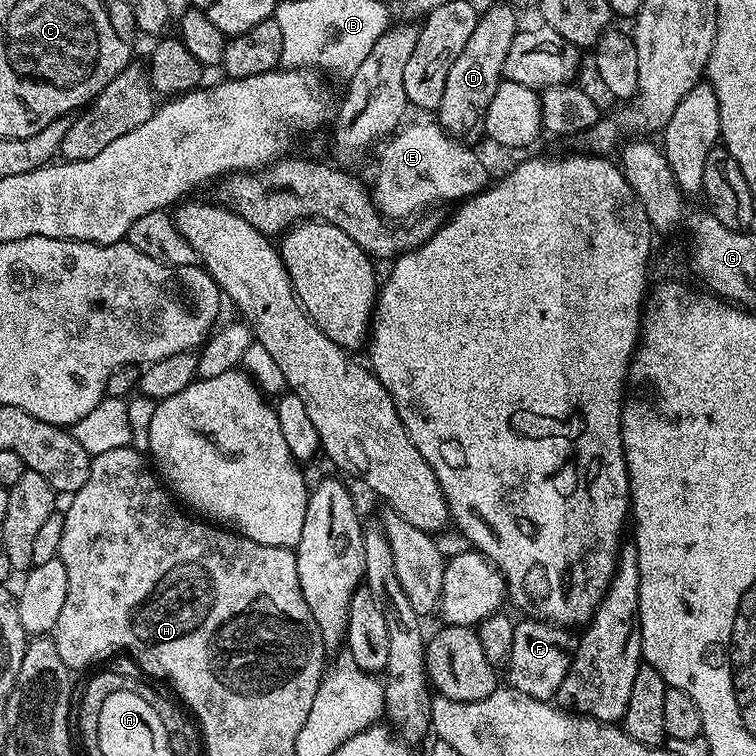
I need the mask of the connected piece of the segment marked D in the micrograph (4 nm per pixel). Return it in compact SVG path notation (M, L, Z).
M496 4L485 12L483 9L474 26L474 34L470 34L470 42L466 42L462 54L458 54L453 66L450 66L442 102L436 109L437 123L452 137L470 144L483 137L485 112L490 108L491 99L503 79L506 54L517 31L516 12L510 5Z

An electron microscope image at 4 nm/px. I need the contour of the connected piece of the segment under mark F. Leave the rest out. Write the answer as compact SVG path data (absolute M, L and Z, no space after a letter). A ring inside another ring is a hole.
M527 618L515 621L516 629L506 661L508 668L507 687L526 694L535 700L551 701L562 686L562 678L572 665L572 654L578 647L577 637L571 636L567 627L549 624L547 620Z

